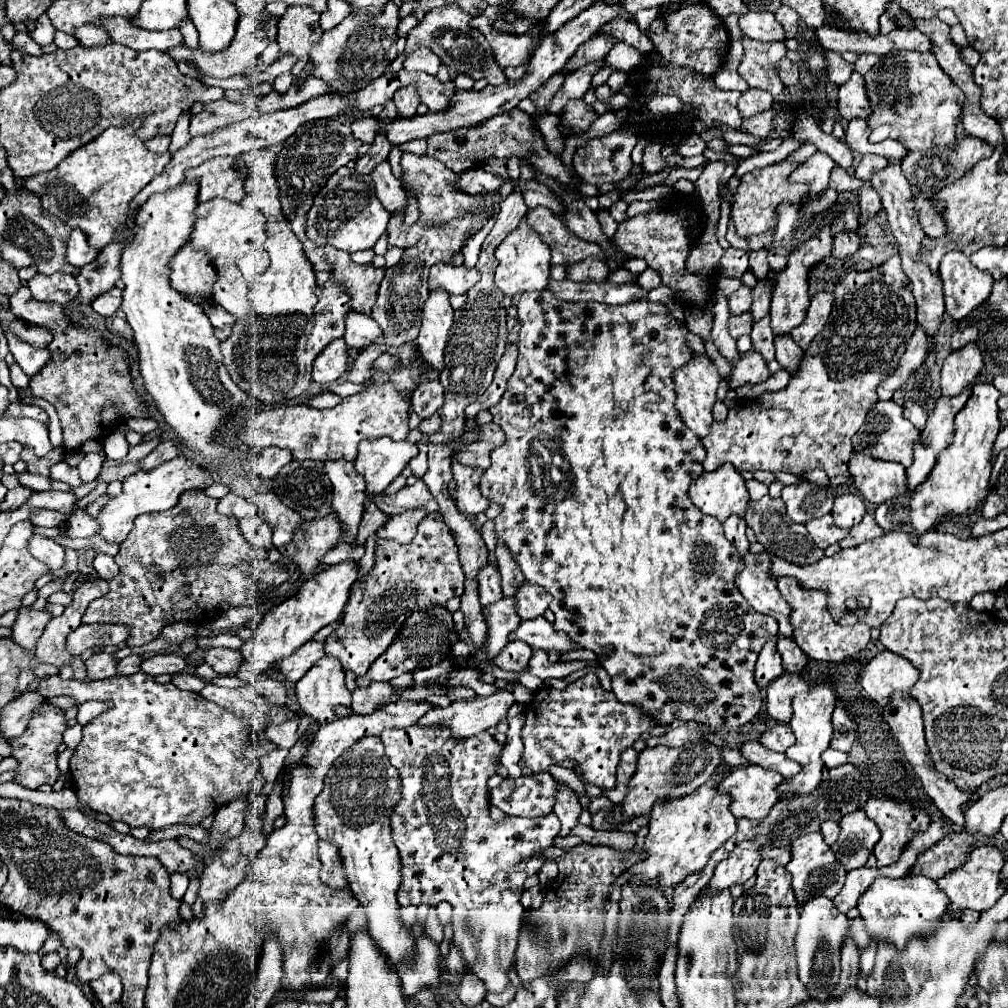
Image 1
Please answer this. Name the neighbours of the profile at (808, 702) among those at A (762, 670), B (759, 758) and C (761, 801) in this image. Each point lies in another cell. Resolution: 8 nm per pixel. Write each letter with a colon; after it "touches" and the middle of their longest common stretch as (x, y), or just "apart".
A: apart
B: touches (796, 762)
C: touches (778, 789)

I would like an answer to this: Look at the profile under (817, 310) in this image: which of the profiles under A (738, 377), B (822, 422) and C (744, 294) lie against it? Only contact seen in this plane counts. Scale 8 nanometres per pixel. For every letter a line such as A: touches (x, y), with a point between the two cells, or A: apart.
A: apart
B: touches (826, 321)
C: apart

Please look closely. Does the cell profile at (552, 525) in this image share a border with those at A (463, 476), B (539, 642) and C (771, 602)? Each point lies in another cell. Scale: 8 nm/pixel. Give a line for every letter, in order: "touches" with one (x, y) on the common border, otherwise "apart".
A: touches (480, 489)
B: touches (565, 633)
C: touches (748, 601)

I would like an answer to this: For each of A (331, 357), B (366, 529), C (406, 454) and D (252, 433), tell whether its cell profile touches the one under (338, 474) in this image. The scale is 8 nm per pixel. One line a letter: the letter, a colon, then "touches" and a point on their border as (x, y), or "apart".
A: apart
B: touches (361, 522)
C: touches (362, 478)
D: touches (339, 459)

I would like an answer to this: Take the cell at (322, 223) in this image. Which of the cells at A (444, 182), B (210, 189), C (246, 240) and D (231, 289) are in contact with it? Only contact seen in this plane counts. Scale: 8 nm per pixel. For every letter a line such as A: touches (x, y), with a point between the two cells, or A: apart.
A: touches (388, 222)
B: apart
C: apart
D: apart

